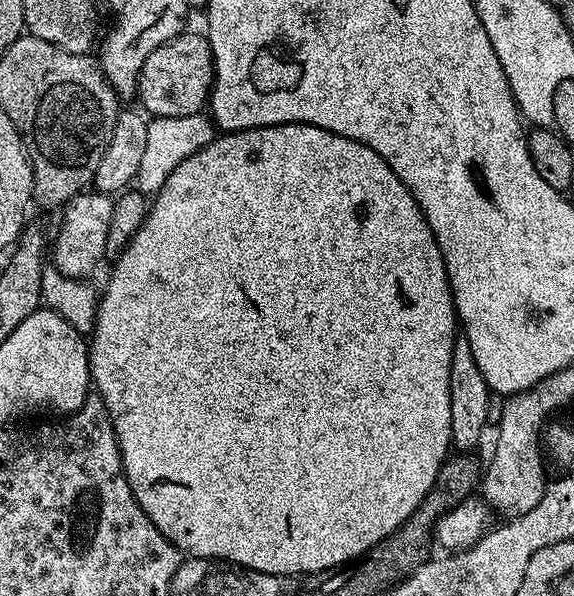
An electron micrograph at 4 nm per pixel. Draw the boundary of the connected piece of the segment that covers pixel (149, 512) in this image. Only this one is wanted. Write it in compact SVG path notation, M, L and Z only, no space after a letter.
M287 122L287 123L285 123L285 125L283 125L283 126L255 126L255 127L253 127L253 128L252 128L252 129L251 129L251 130L233 130L233 131L230 131L230 132L223 132L223 133L220 133L220 134L219 134L219 135L218 135L218 136L217 136L217 137L215 137L215 138L214 138L214 140L213 140L213 141L211 141L211 143L209 143L209 144L208 144L208 145L207 145L207 146L206 146L206 147L205 147L205 148L201 148L201 149L200 149L200 150L198 150L198 151L197 151L197 152L193 152L193 156L189 156L189 160L181 160L181 164L177 164L177 168L173 168L173 172L172 172L172 173L171 173L171 175L170 175L170 176L169 176L169 180L165 180L165 184L164 184L164 185L163 185L163 187L161 187L161 188L160 188L160 189L159 189L159 192L158 192L158 194L156 194L156 195L154 195L154 198L153 198L153 201L152 201L152 202L151 202L151 203L150 203L150 206L149 206L149 209L148 209L148 212L147 212L147 219L145 219L145 220L144 220L144 221L143 221L143 223L142 223L142 224L141 224L141 228L140 228L140 229L139 229L139 231L137 231L137 232L136 232L136 234L134 234L134 236L133 236L133 237L131 237L131 239L130 239L130 240L129 240L129 244L128 244L128 245L127 245L127 246L126 246L126 247L125 247L125 248L124 248L124 249L123 249L123 251L122 251L122 252L120 252L120 254L119 254L119 257L118 257L118 258L116 258L116 259L114 259L114 262L113 262L113 265L112 265L112 266L115 266L115 267L113 267L113 268L112 268L112 270L111 270L111 275L109 275L109 276L108 276L108 278L107 278L107 287L105 287L105 288L104 288L104 287L102 287L102 290L101 290L101 293L100 293L100 295L99 295L99 307L98 307L98 308L97 308L97 312L96 312L96 313L95 313L95 330L94 330L94 331L93 331L93 333L92 333L92 334L90 334L90 335L89 335L89 357L90 357L90 359L91 359L91 380L92 380L92 383L93 383L93 390L94 390L94 393L97 393L97 394L99 394L99 395L100 395L100 396L101 396L101 400L102 400L102 401L103 401L103 403L104 403L104 404L105 404L105 408L106 408L106 409L107 409L107 411L108 411L108 412L109 412L109 416L110 416L110 417L111 417L111 423L112 423L112 424L113 424L113 428L114 428L114 429L115 429L115 435L116 435L116 436L117 436L117 440L118 440L118 441L119 441L119 451L120 451L120 452L121 452L121 460L122 460L122 461L123 461L123 475L124 475L124 476L125 476L125 477L127 477L127 479L128 479L128 480L129 480L129 488L133 488L133 496L134 496L134 497L135 497L135 499L136 499L136 500L137 500L137 504L141 504L141 508L142 508L142 509L143 509L143 511L144 511L144 512L145 512L145 516L149 516L149 520L153 520L153 524L154 524L154 525L155 525L155 527L156 527L156 528L158 528L158 530L159 530L159 531L160 531L160 532L161 532L161 536L165 536L165 537L166 537L166 538L168 538L168 539L169 539L169 540L170 540L170 542L171 542L171 543L172 543L172 544L173 544L173 545L175 545L175 547L176 547L176 548L177 548L177 549L179 549L179 551L180 551L180 552L182 552L182 553L183 553L183 554L184 554L184 555L187 555L187 556L190 556L190 557L192 557L192 558L213 558L213 559L216 559L216 560L218 560L218 561L221 561L221 562L232 562L232 564L233 564L233 565L234 565L234 566L244 566L244 567L245 567L245 568L249 568L249 569L250 569L250 570L256 570L256 571L257 571L257 572L265 572L265 573L266 573L266 574L285 574L285 575L288 575L288 576L300 576L300 575L299 575L299 574L303 574L303 575L302 575L302 576L310 576L310 575L313 575L313 574L319 574L319 573L321 573L321 572L322 572L322 570L333 570L333 569L336 569L336 568L338 568L338 567L340 567L340 566L346 566L346 565L347 565L347 563L348 563L348 562L350 562L350 561L352 561L352 560L354 560L354 559L356 559L356 558L362 558L362 557L364 557L364 555L366 555L366 553L367 553L367 551L369 551L369 550L372 550L372 549L373 549L373 548L374 548L374 546L375 546L375 545L376 545L376 544L378 544L378 543L379 543L379 542L380 542L380 541L381 541L381 540L385 540L385 539L386 539L386 538L388 538L388 537L389 537L389 536L390 536L390 535L391 535L391 534L392 534L392 533L393 533L393 531L394 531L394 530L396 530L396 528L397 528L397 527L398 527L398 526L403 526L403 525L404 525L404 524L405 524L405 520L409 520L409 516L413 516L413 512L414 512L414 511L415 511L415 509L416 509L416 508L418 508L418 506L419 506L419 505L420 505L420 504L421 504L421 500L425 500L425 496L426 496L426 495L427 495L427 493L428 493L428 492L430 492L430 490L431 490L431 489L432 489L432 488L433 488L433 484L434 484L434 483L435 483L435 481L436 481L436 480L437 480L437 472L438 472L438 471L439 471L439 469L440 469L440 468L441 468L441 467L443 467L443 464L444 464L444 462L446 462L446 461L447 461L447 459L448 459L448 457L449 457L449 451L450 451L450 450L451 450L451 449L452 449L452 445L451 445L451 429L450 429L450 428L449 428L449 366L450 366L450 364L451 364L451 361L452 361L452 360L453 360L453 344L454 344L454 343L455 343L455 340L456 340L456 337L457 337L457 315L456 315L456 313L455 313L455 301L454 301L454 300L453 300L453 296L452 296L452 295L451 295L451 285L450 285L450 284L449 284L449 280L448 280L448 279L447 279L447 269L446 269L446 268L445 268L445 260L444 260L444 259L443 259L443 257L442 257L442 256L441 256L441 248L437 248L437 240L436 240L436 239L435 239L435 237L434 237L434 236L433 236L433 232L432 232L432 231L431 231L431 229L430 229L430 228L429 228L429 224L428 224L428 223L427 223L427 217L426 217L426 216L424 216L424 214L423 214L423 213L422 213L422 212L421 212L421 208L420 208L420 207L419 207L419 205L418 205L418 204L417 204L417 200L416 200L416 199L415 199L415 197L413 197L413 196L412 196L412 195L411 195L411 193L410 193L410 192L409 192L409 188L405 188L405 184L401 184L401 180L400 180L400 179L399 179L399 178L398 178L398 177L397 177L397 175L396 175L396 174L395 174L395 173L394 173L394 172L393 172L393 168L389 168L389 164L385 164L385 160L384 160L384 159L383 159L383 158L382 158L382 156L380 156L380 155L379 155L379 154L378 154L378 153L377 153L377 152L373 152L373 148L369 148L369 147L368 147L368 146L366 146L366 145L365 145L365 144L361 144L361 143L360 143L360 142L358 142L358 141L357 141L357 140L353 140L353 139L352 139L352 138L346 138L346 137L345 137L345 136L337 136L337 135L336 135L336 134L334 134L334 133L333 133L333 132L329 132L329 131L328 131L328 130L326 130L326 129L325 129L325 128L317 128L317 127L316 127L316 126L306 126L306 125L305 125L305 124L301 124L301 123L300 123L300 122Z

